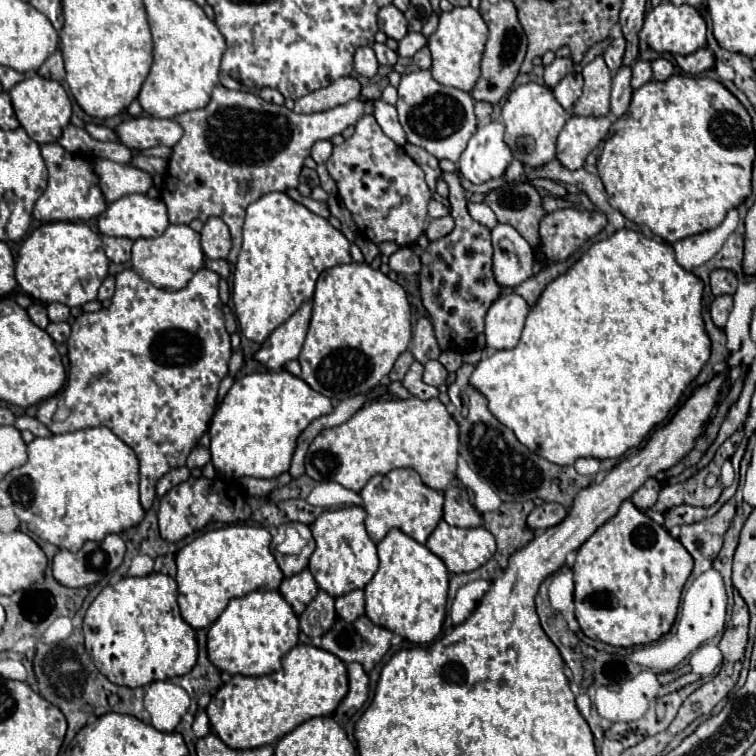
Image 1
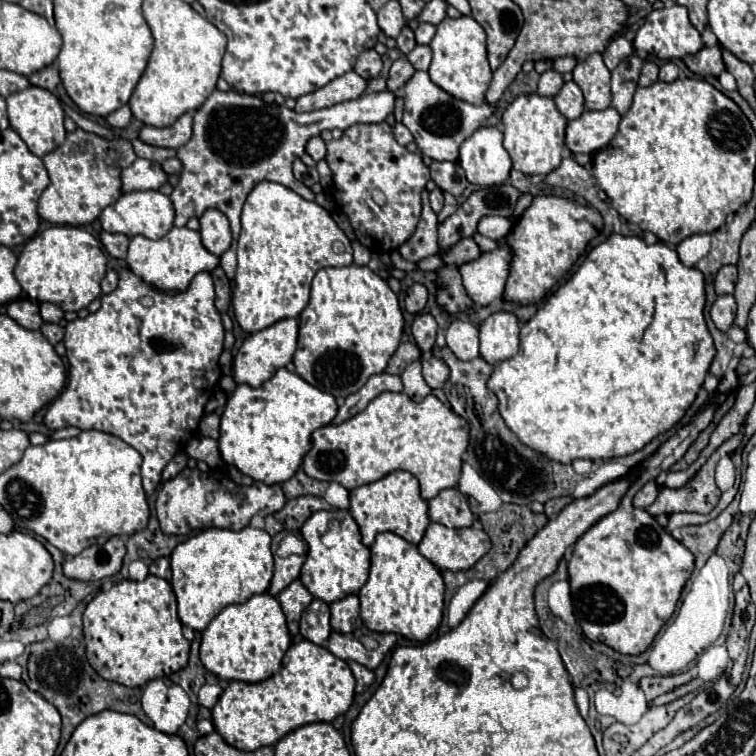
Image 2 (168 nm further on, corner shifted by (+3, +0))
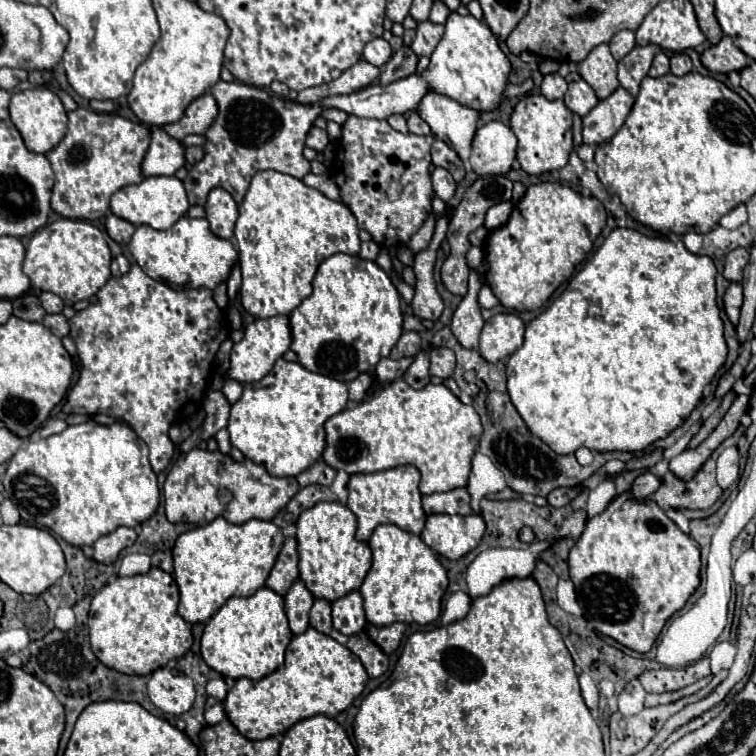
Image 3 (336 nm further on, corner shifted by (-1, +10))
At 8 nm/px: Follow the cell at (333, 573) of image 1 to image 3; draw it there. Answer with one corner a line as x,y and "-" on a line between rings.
339,501
317,503
301,513
297,519
297,553
299,553
299,579
311,591
315,599
335,601
353,589
359,589
369,567
371,549
365,541
355,539
357,519

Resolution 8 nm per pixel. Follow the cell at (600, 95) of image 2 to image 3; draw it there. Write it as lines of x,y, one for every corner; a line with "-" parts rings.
597,45
587,59
577,65
570,61
562,63
558,72
562,77
572,72
579,73
595,89
599,99
607,99
619,87
617,61
609,53
609,45

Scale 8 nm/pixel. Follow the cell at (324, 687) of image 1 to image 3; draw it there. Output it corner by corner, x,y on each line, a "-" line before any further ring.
309,627
305,633
291,639
283,667
257,681
245,677
235,681
223,701
225,713
243,737
267,739
283,735
297,721
313,715
327,715
333,719
363,693
367,679
369,675
355,653
329,635

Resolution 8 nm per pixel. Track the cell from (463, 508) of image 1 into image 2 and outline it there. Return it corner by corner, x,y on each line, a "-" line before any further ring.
443,489
437,497
429,501
429,519
445,527
471,527
473,513
467,503
467,497
459,489

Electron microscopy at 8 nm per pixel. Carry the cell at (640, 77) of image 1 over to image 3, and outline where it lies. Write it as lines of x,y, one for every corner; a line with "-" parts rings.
661,51
661,53
657,53
655,59
653,59
653,65
651,65
649,75
651,75
651,77
663,77
665,73
669,73
669,55

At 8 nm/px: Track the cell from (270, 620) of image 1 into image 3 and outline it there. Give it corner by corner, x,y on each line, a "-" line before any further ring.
261,587
251,597
231,597
205,625
201,637
203,661
223,677
263,679
284,663
285,649
293,633
287,625
283,597

